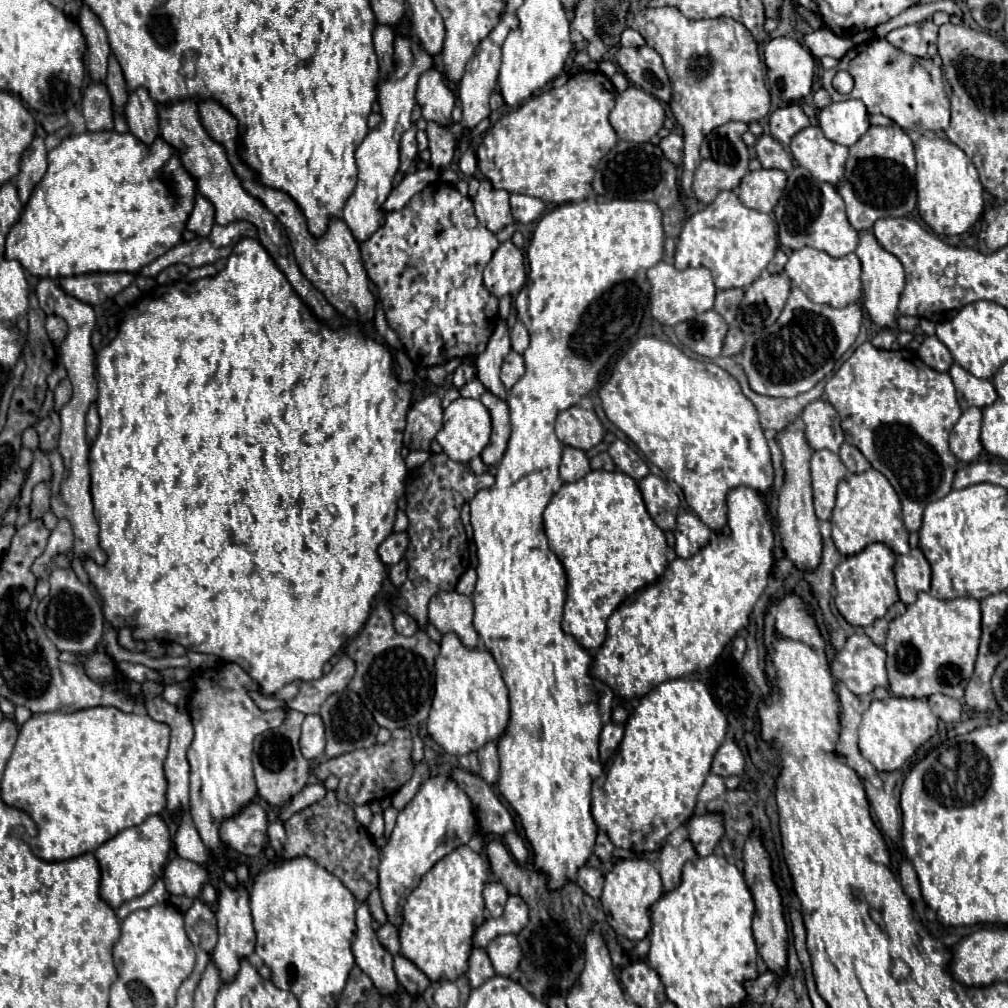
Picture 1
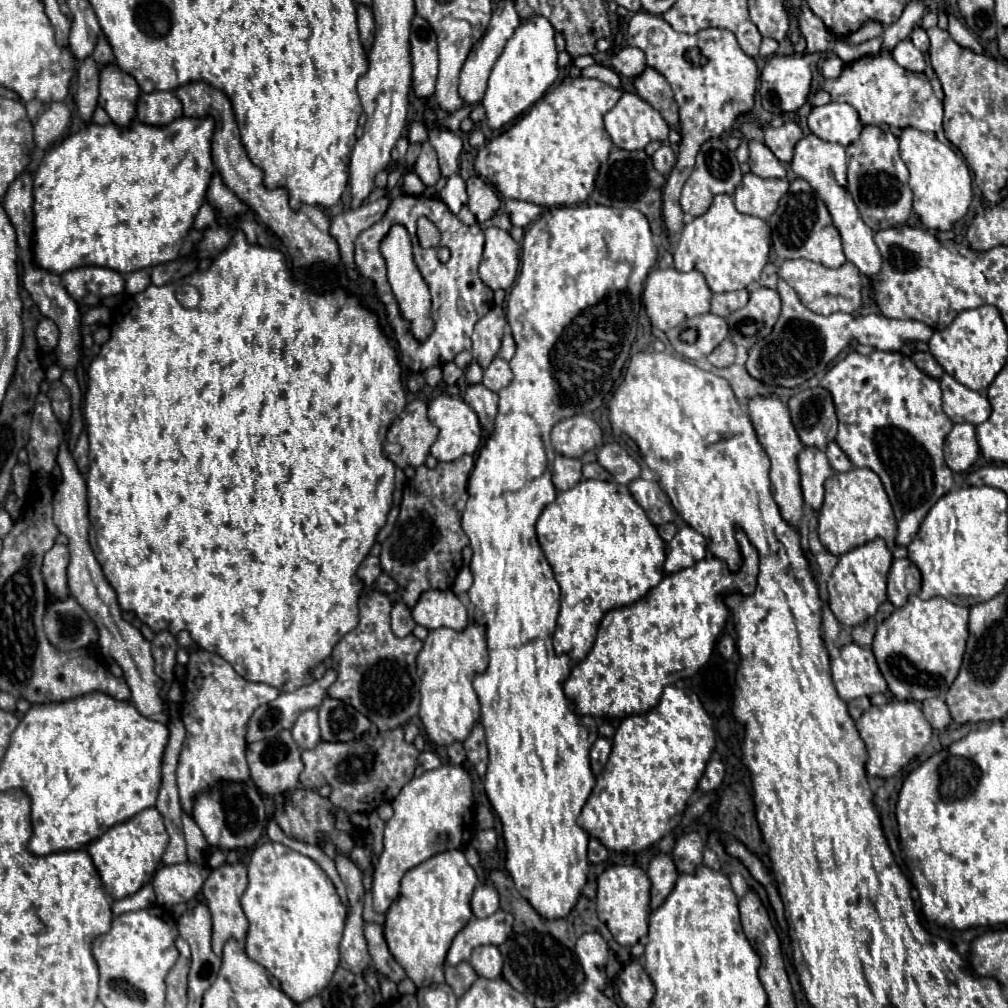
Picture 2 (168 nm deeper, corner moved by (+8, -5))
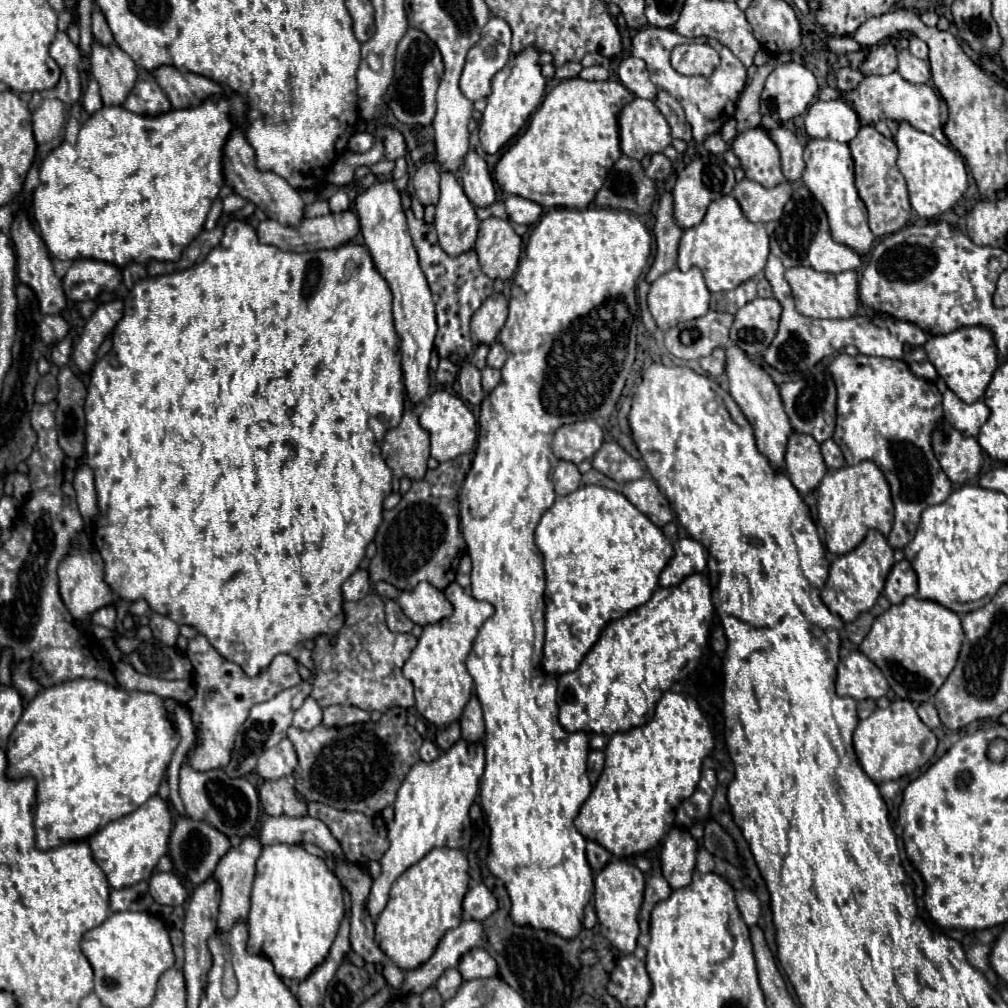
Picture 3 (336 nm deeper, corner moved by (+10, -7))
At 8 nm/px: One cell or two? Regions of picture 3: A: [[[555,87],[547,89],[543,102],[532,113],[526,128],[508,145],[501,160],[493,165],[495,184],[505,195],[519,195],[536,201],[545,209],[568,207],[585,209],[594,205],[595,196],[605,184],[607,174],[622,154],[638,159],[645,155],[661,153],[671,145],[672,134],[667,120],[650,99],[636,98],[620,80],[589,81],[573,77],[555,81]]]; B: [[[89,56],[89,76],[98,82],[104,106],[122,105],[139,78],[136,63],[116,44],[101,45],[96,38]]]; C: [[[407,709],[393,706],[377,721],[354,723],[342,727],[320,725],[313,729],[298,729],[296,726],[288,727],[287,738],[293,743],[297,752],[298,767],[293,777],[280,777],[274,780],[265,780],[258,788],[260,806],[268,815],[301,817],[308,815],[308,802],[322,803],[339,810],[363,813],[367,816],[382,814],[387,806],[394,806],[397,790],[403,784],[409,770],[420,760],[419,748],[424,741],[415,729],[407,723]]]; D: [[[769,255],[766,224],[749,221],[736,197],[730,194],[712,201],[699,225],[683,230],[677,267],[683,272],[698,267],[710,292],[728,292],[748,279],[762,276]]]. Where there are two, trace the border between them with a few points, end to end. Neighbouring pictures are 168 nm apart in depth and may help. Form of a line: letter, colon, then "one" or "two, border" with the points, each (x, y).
A: two, border (635, 98), (618, 113), (619, 145), (622, 153)
B: one
C: two, border (292, 778), (293, 788), (307, 802)
D: one

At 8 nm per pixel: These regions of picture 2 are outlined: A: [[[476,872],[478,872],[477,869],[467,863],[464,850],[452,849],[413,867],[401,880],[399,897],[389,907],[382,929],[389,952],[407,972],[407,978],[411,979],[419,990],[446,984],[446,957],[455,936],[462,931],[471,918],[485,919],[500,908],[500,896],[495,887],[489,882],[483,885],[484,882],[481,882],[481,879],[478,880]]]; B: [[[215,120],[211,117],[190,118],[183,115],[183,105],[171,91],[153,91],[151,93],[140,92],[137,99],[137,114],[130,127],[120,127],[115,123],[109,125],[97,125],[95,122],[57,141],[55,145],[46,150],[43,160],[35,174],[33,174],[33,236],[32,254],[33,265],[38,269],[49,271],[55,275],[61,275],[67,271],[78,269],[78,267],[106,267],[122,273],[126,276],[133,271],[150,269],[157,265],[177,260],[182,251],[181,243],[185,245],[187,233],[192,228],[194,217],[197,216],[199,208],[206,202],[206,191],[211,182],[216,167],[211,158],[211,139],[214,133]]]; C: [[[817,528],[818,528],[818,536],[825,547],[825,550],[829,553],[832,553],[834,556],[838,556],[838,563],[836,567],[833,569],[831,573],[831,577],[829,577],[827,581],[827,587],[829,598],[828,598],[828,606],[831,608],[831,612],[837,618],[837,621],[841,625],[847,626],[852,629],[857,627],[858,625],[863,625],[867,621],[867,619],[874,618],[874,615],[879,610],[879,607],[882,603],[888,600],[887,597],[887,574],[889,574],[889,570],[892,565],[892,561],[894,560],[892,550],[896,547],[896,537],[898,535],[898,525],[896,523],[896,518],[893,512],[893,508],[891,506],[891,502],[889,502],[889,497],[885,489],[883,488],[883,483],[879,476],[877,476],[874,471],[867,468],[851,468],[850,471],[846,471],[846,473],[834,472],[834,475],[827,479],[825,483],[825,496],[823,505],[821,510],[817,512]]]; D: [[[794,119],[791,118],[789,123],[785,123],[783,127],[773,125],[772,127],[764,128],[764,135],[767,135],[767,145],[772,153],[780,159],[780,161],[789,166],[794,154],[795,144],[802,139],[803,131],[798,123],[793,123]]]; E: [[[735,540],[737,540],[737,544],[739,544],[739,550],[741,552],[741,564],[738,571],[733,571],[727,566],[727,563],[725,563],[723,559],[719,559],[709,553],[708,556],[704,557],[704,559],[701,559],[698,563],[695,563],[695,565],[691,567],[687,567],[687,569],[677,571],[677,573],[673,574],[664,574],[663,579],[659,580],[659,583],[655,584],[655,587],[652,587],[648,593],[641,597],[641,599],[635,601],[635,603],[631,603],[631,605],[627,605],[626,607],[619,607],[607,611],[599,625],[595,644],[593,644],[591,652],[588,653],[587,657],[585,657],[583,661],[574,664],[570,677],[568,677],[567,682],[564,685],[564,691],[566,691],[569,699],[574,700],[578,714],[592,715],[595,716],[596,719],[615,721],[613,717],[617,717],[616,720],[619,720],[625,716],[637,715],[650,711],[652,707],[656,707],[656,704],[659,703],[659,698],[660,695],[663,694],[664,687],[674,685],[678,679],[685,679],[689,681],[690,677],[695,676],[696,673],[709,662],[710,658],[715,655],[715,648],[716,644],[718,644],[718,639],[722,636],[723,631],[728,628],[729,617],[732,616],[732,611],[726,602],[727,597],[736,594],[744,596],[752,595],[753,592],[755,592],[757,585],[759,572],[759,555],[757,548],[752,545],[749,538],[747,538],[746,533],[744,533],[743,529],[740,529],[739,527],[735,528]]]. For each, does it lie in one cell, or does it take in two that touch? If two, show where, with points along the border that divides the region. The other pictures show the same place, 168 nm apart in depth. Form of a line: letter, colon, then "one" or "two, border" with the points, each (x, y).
A: two, border (481, 882), (474, 887), (470, 897), (470, 909), (474, 917)
B: two, border (183, 116), (176, 118), (165, 126), (146, 124), (135, 119)
C: two, border (891, 550), (880, 537), (877, 537), (838, 556)
D: one
E: one

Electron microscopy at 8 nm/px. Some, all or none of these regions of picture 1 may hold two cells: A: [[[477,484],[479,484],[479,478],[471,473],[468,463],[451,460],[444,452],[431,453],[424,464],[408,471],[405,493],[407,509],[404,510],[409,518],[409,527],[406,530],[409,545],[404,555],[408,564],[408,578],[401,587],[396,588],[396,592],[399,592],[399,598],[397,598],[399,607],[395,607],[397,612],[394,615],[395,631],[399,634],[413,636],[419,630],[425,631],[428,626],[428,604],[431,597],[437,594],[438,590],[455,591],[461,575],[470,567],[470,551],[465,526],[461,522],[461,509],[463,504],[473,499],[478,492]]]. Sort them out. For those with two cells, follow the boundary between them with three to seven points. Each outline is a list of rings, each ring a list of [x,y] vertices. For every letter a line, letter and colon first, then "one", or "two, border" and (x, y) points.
A: two, border (397, 611), (401, 610), (408, 613), (416, 621), (419, 629)

